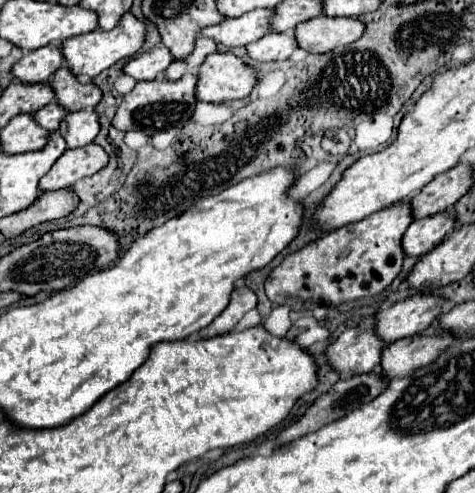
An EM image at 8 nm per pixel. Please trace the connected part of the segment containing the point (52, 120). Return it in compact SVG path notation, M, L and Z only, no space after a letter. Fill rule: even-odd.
M51 102L51 104L47 104L45 108L41 108L39 112L35 112L35 122L41 126L41 128L45 128L45 130L57 130L59 128L59 124L61 124L61 120L65 118L65 110L63 108L59 108L59 104L55 104L55 102Z

